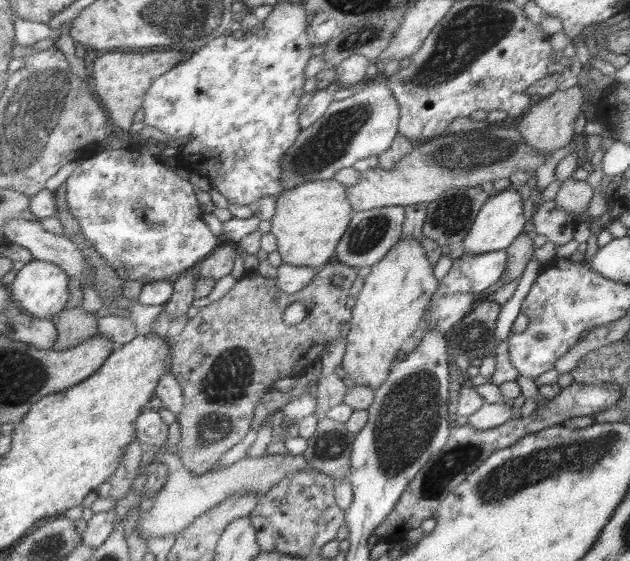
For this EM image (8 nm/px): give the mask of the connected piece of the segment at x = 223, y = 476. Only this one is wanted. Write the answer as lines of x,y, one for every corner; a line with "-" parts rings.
161,450
155,460
163,462
169,468
170,477
169,482
153,500
152,508
147,512
142,511
138,532
145,539
166,537
167,535
177,536
193,525
197,518
201,518
203,514
215,509
219,502
224,502
225,498
242,494
242,492
251,492
262,496
267,493
267,490
277,485
277,482
287,474
295,470
310,469
302,455
264,455
258,458
244,457
219,471
210,471
205,475
196,476
184,466
179,457
169,453
168,450

